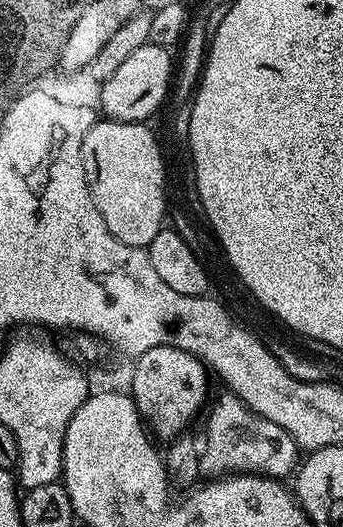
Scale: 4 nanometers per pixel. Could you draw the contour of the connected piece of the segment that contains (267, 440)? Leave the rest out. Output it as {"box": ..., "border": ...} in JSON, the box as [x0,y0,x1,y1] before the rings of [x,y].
{"box":[198,389,288,478],"border":[[[229,389],[211,397],[204,432],[204,446],[198,460],[198,470],[204,478],[223,477],[230,473],[249,472],[264,475],[268,454],[280,454],[280,434],[288,434],[274,421],[266,420],[248,409],[248,406]]]}

